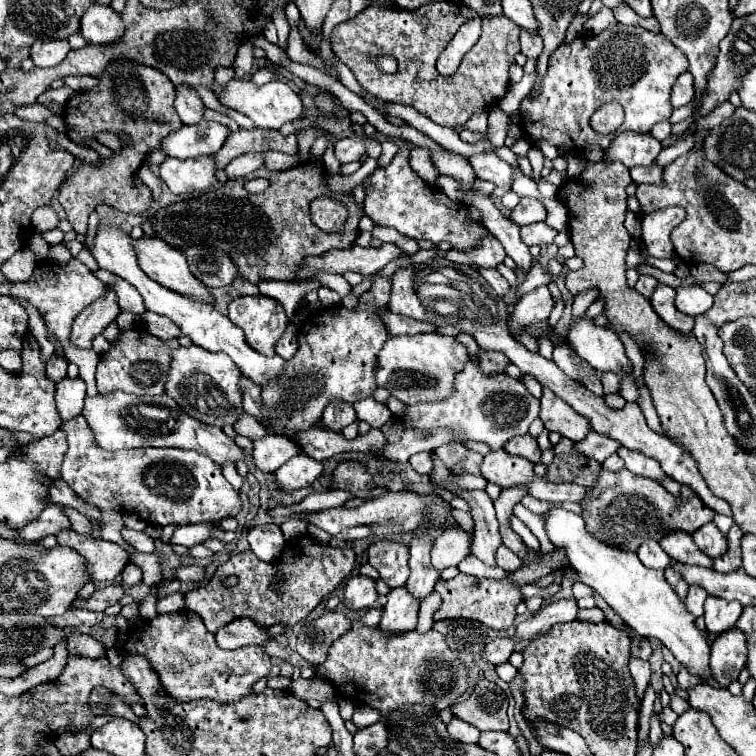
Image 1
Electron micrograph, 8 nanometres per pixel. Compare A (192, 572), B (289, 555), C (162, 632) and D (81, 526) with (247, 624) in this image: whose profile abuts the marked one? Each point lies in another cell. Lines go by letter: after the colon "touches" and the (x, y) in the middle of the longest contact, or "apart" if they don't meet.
A: apart
B: touches (242, 617)
C: touches (236, 648)
D: apart

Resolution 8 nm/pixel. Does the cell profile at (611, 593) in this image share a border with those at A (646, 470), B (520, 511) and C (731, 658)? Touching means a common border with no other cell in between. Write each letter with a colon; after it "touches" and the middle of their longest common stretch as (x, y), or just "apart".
A: apart
B: touches (547, 533)
C: touches (709, 661)

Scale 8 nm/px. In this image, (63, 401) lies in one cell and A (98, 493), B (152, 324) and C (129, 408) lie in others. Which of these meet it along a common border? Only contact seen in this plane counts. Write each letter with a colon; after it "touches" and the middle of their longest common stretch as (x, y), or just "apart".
A: touches (71, 417)
B: apart
C: touches (83, 404)

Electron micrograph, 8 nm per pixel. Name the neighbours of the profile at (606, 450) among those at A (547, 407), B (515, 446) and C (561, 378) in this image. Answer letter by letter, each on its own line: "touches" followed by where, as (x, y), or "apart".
A: touches (582, 438)
B: apart
C: touches (607, 436)

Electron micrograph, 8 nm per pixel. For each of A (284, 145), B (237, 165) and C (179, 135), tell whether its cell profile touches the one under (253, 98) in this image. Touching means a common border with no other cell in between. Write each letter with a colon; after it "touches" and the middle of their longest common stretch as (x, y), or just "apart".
A: touches (267, 128)
B: apart
C: apart

